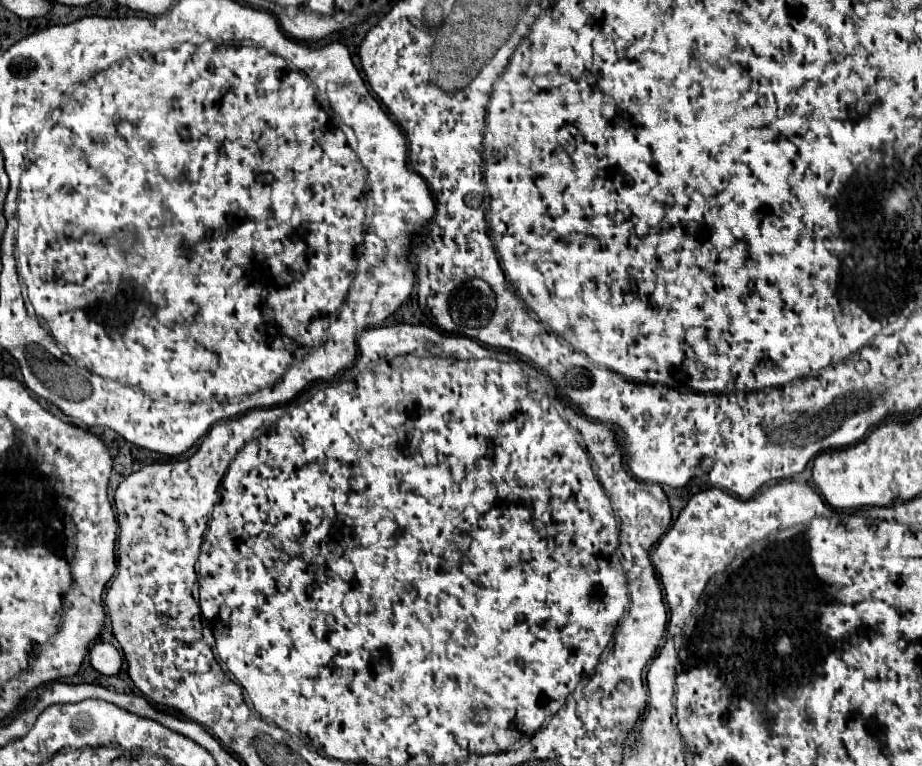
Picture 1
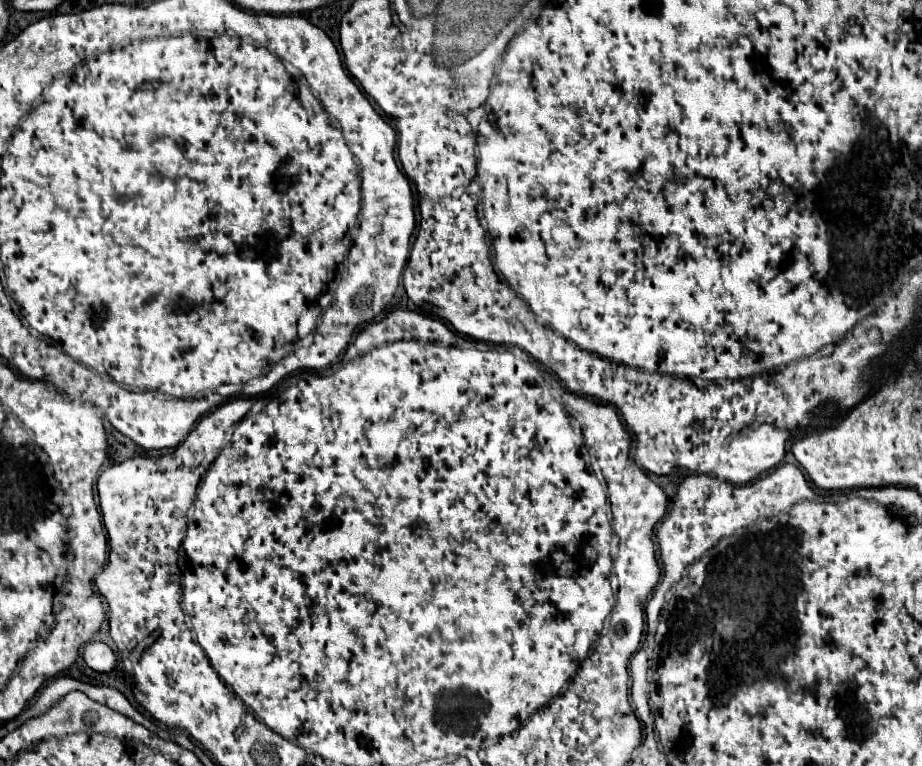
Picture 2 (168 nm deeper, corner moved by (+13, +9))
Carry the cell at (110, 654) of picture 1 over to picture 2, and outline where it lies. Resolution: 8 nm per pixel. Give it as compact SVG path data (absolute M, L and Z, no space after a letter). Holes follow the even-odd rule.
M90 640L84 644L82 658L96 672L110 672L116 666L116 656L114 656L112 648L108 644L96 642L96 640Z

